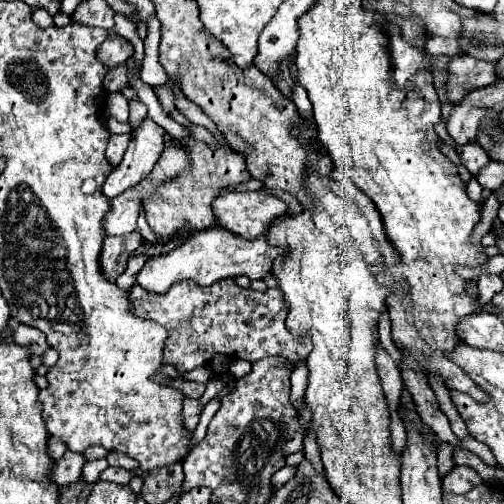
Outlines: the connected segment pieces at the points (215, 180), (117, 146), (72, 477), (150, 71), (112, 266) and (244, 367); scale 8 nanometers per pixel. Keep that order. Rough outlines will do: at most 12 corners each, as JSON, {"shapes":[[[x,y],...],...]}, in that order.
{"shapes":[[[189,125],[189,169],[143,201],[163,241],[213,227],[213,199],[251,179],[243,153]],[[111,135],[105,157],[113,167],[121,163],[131,135]],[[69,453],[53,463],[49,479],[59,487],[81,479],[85,457]],[[149,17],[141,81],[157,87],[169,85],[157,61],[161,23]],[[139,231],[107,237],[101,249],[101,271],[115,281],[127,257],[143,243]],[[233,359],[229,373],[235,379],[245,377],[251,371],[251,363]]]}

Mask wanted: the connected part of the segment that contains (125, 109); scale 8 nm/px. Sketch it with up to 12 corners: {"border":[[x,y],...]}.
{"border":[[121,93],[107,95],[107,109],[121,123],[129,117],[129,103]]}

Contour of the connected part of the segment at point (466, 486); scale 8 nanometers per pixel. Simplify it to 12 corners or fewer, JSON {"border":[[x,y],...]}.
{"border":[[453,467],[443,491],[467,493],[483,479],[471,467]]}

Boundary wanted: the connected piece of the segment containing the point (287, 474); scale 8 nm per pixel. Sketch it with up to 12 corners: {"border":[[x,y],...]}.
{"border":[[285,467],[273,475],[273,487],[285,483],[297,473],[297,467]]}

